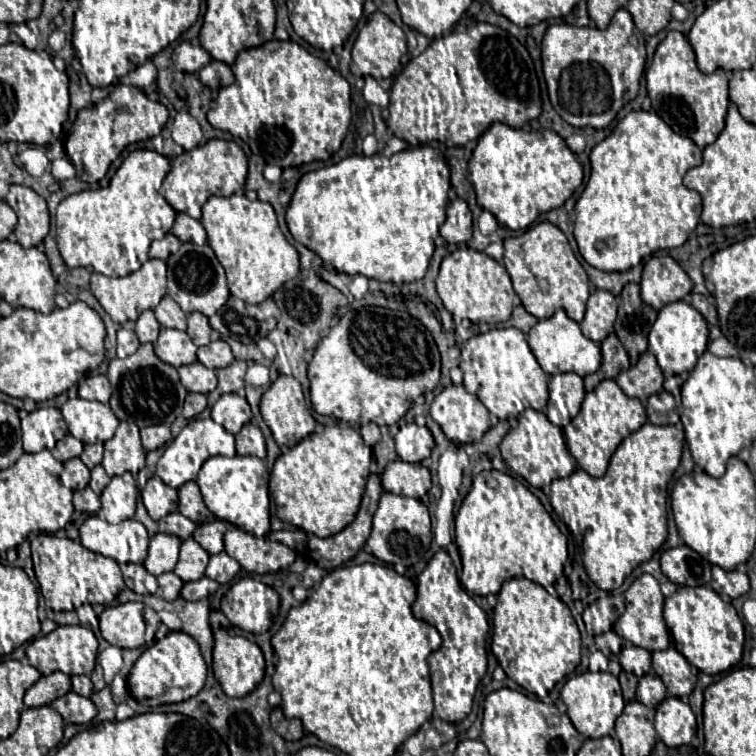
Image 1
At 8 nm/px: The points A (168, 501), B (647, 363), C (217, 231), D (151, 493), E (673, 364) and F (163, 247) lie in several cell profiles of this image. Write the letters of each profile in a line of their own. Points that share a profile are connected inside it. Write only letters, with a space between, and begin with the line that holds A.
A D
B
C
E
F

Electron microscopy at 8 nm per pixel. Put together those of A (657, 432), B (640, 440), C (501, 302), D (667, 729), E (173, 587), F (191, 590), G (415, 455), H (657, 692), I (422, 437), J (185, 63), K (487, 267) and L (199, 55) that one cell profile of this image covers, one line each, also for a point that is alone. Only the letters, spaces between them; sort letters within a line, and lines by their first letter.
A B
C K
D
E
F
G I
H
J L

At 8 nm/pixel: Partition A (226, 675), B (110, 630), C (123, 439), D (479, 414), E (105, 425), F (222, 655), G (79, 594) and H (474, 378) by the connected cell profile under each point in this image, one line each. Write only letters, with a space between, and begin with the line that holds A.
A F
B
C
D
E
G
H

